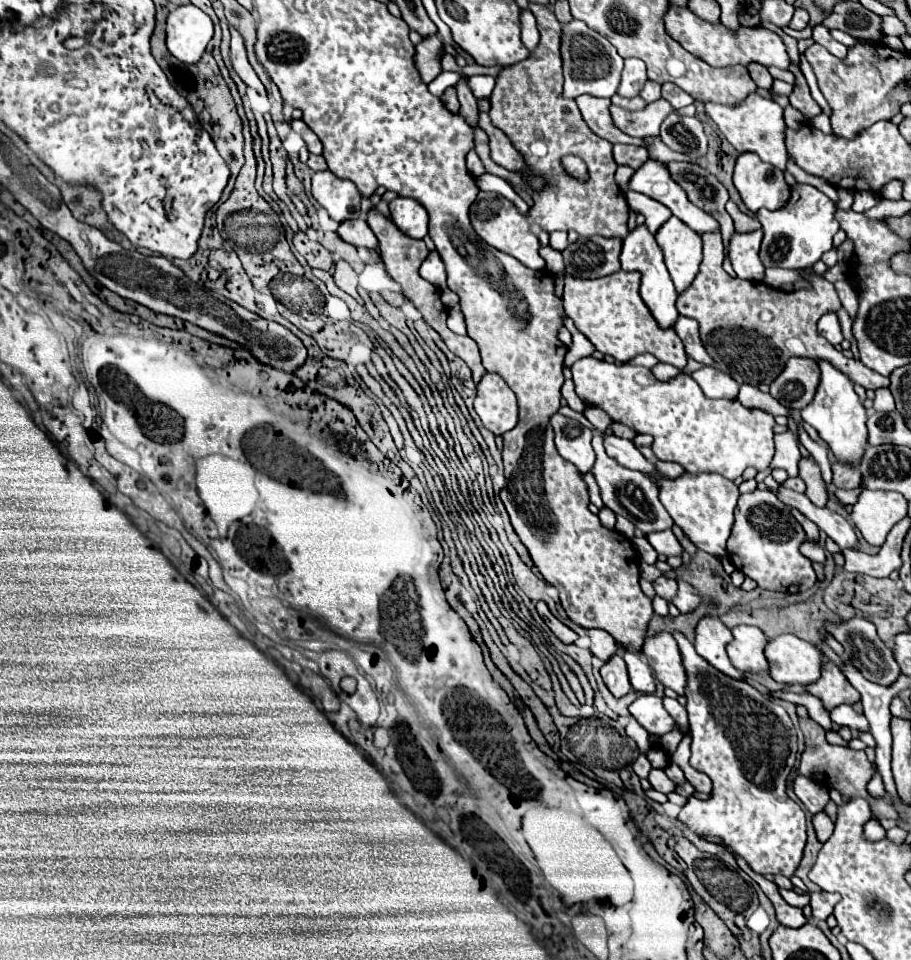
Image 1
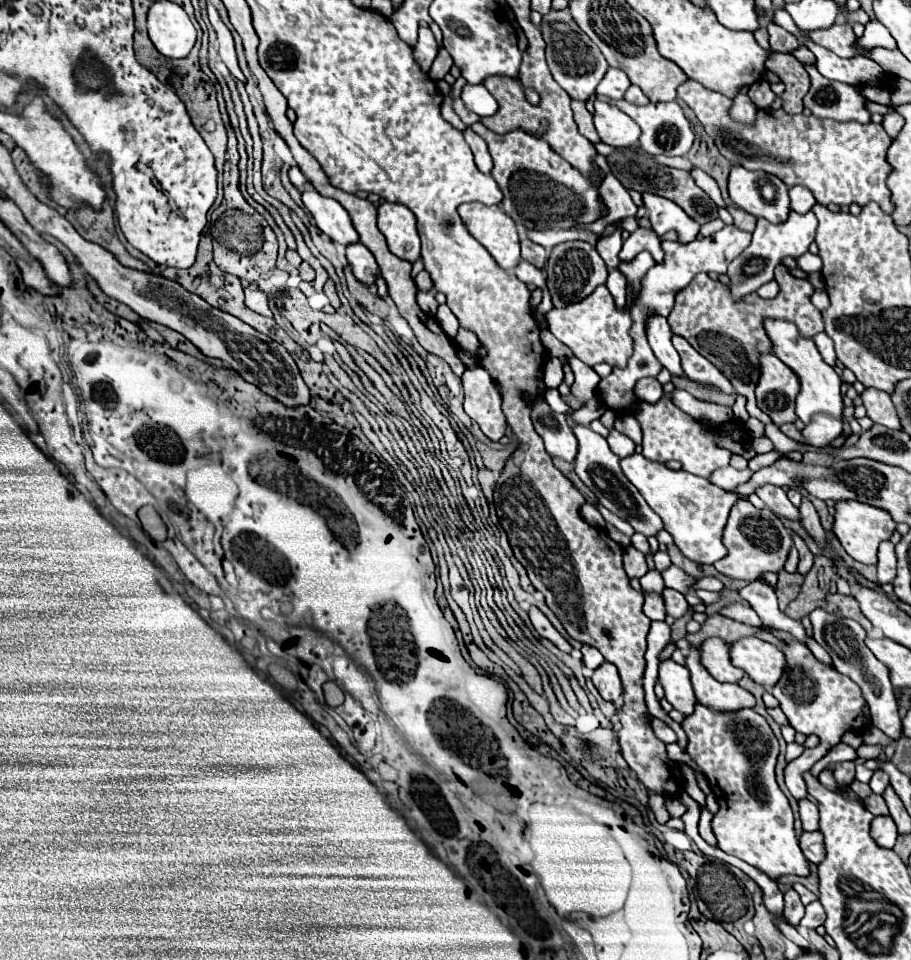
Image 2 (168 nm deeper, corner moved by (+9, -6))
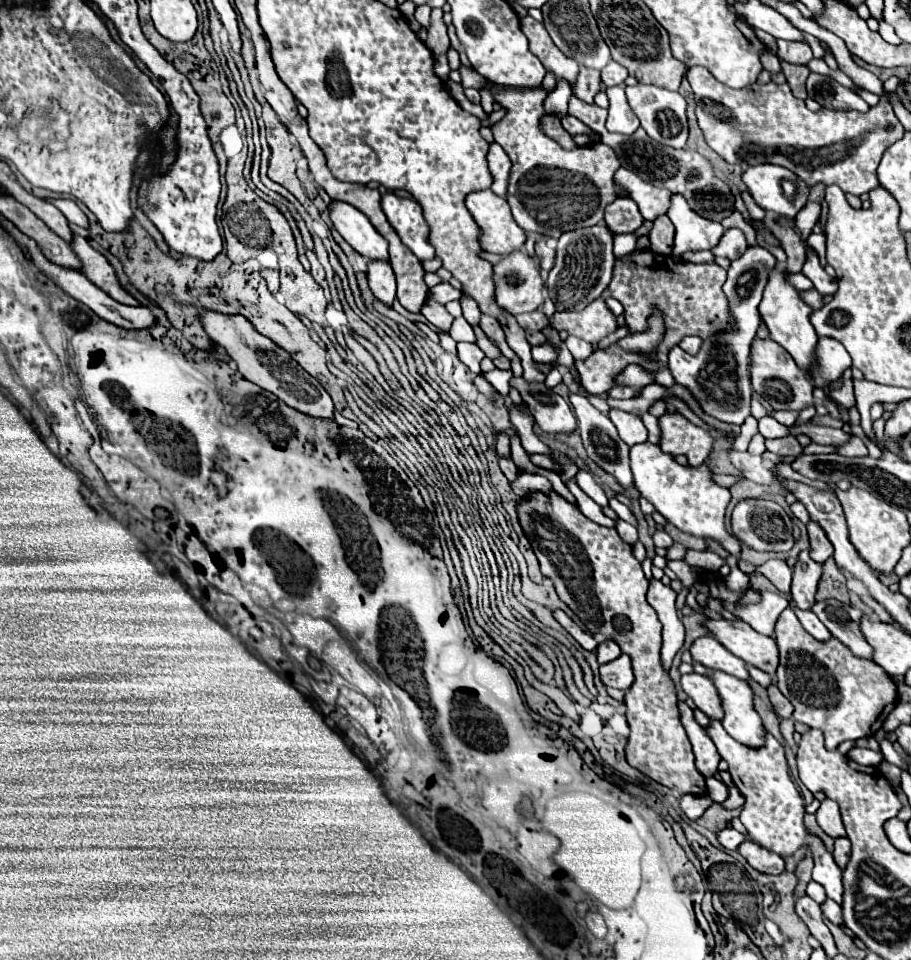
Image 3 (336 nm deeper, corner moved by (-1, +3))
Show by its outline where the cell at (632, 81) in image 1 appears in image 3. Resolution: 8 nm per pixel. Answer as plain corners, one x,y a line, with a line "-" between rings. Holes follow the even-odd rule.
610,62
608,66
602,68
602,84
604,84
606,88
610,88
610,86
618,86
618,84
624,84
626,78
628,78
626,68
624,68
624,66
618,66
616,62

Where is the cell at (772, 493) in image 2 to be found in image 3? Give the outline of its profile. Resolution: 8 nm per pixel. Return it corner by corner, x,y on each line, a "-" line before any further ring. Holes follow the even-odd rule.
730,450
732,464
742,472
746,480
752,480
756,484
772,484
774,474
766,464
762,464
762,456
752,456
750,452
738,452

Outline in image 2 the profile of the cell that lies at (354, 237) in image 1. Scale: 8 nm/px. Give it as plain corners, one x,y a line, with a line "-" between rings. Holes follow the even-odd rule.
362,243
346,245
346,257
348,263
352,265
356,279
360,279
366,285
372,285
378,273
378,265
374,261
374,255
368,251
368,247
364,247

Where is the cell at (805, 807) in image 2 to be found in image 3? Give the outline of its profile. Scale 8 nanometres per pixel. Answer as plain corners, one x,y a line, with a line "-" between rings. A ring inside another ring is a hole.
824,800
816,812
816,820
820,824
820,828
830,836
830,838
844,838
846,836
846,828
840,816
840,808
834,800

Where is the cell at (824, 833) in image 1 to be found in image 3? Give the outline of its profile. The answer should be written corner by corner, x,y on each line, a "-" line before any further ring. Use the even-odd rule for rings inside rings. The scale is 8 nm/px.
840,838
840,840
834,840
834,862
840,866
840,870
846,868
848,864
848,858
850,858
850,840
846,838

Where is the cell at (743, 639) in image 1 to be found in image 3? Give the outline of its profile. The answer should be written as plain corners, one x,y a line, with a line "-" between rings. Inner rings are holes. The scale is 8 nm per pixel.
702,636
692,642
692,660
710,670
720,670
740,680
750,678
746,664
734,654
730,654
724,646
720,646
720,642
712,636

